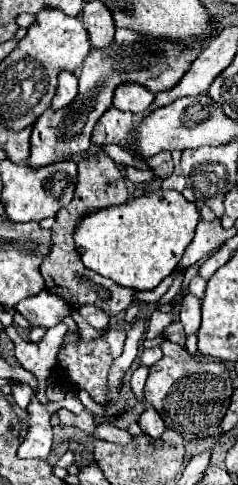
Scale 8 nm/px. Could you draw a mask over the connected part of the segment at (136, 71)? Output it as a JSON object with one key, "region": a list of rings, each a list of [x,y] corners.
{"region":[[[116,29],[114,41],[104,49],[92,49],[90,55],[84,59],[82,73],[80,73],[80,91],[76,99],[60,109],[48,109],[38,121],[34,123],[32,137],[30,137],[30,157],[28,167],[40,169],[52,163],[60,163],[70,159],[72,155],[86,153],[92,145],[90,135],[98,121],[98,117],[112,105],[112,93],[122,83],[140,83],[148,87],[152,93],[164,91],[174,87],[184,69],[196,59],[196,49],[182,49],[168,41],[158,41],[152,37],[144,37],[140,33],[128,29]]]}

